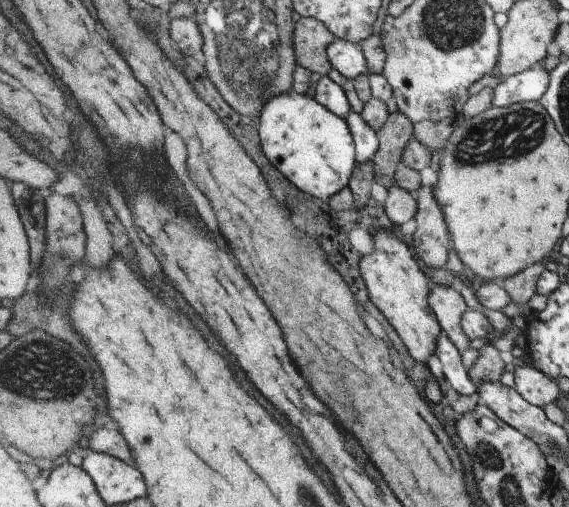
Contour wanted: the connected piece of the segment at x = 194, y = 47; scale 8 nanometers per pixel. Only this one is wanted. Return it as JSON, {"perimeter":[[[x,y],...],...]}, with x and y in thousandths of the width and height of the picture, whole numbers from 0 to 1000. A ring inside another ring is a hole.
{"perimeter":[[[309,36],[301,39],[297,51],[299,69],[308,91],[325,107],[353,110],[350,103],[359,99],[359,71],[355,69],[350,43],[337,36]]]}

